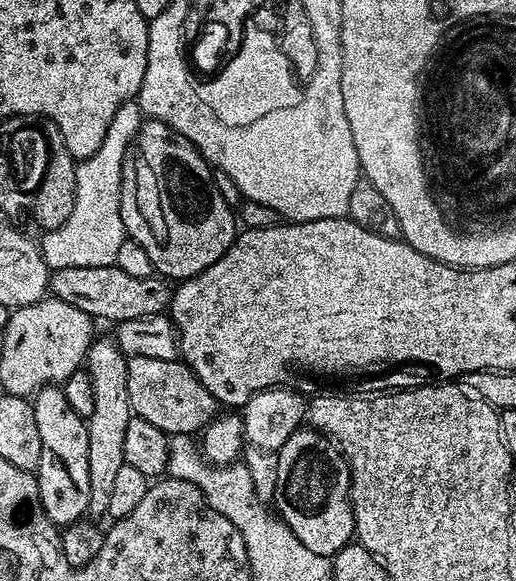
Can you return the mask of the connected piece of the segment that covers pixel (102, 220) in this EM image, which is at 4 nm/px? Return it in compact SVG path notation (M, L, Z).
M137 103L122 104L108 124L108 134L104 134L100 150L79 163L76 170L76 206L72 206L68 222L41 233L42 257L50 269L116 265L120 242L128 239L126 227L120 218L122 169L126 166L128 149L135 143L143 123L144 117Z

